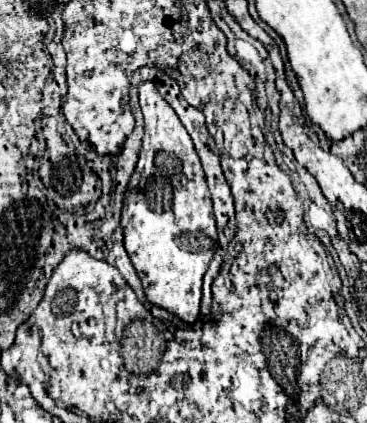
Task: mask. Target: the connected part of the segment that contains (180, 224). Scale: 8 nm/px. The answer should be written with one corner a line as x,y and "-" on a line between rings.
142,82
138,94
144,114
144,140
136,172
124,194
124,246
138,272
148,302
194,324
200,314
202,276
208,270
208,262
212,260
218,242
212,200
200,158
178,114
152,82

